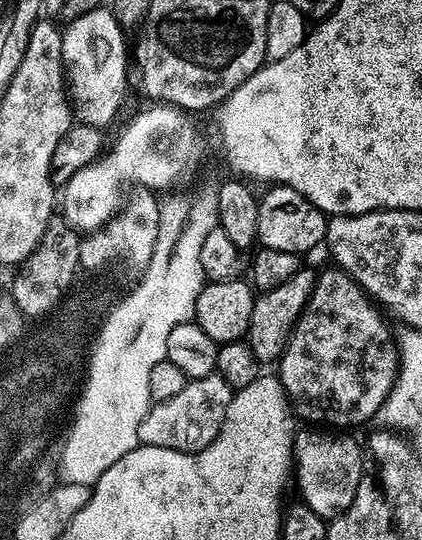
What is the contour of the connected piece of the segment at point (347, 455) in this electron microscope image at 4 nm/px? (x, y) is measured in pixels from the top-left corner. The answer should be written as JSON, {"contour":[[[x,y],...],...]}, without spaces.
{"contour":[[[301,429],[296,432],[292,447],[293,473],[301,493],[300,498],[318,516],[324,519],[335,518],[347,511],[349,505],[352,504],[360,486],[360,480],[365,474],[365,467],[363,467],[365,455],[362,446],[360,443],[358,445],[353,438],[347,436],[350,435],[347,433],[332,433],[329,431],[324,431],[325,433],[309,433],[303,430],[307,429]]]}

